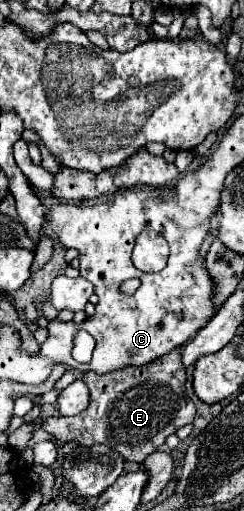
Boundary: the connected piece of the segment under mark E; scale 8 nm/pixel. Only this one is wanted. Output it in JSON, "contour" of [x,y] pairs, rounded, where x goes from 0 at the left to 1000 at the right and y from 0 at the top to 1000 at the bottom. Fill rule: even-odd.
{"contour":[[[742,679],[701,695],[668,695],[668,703],[635,703],[635,710],[611,710],[602,718],[504,718],[504,726],[455,726],[439,734],[348,730],[340,746],[373,765],[365,796],[307,816],[193,816],[168,828],[168,840],[258,867],[439,867],[520,902],[586,906],[594,894],[643,883],[701,847],[799,820],[799,793],[758,769],[758,722],[734,687]]]}

